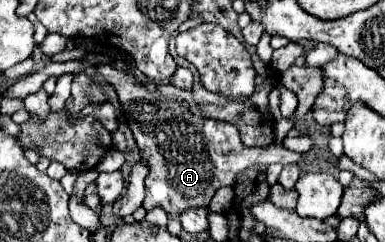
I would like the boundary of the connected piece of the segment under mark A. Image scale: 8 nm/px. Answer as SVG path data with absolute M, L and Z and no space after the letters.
M99 65L99 75L115 87L127 123L139 145L141 159L149 167L145 179L147 195L143 201L147 211L163 207L171 217L179 219L181 211L189 207L209 207L215 191L223 185L231 185L237 173L251 167L251 163L265 163L267 167L271 163L289 165L301 161L301 155L289 151L283 143L273 143L273 147L267 147L265 151L245 147L235 125L193 115L181 99L163 97L157 91L151 91L137 75L117 71L111 65Z

